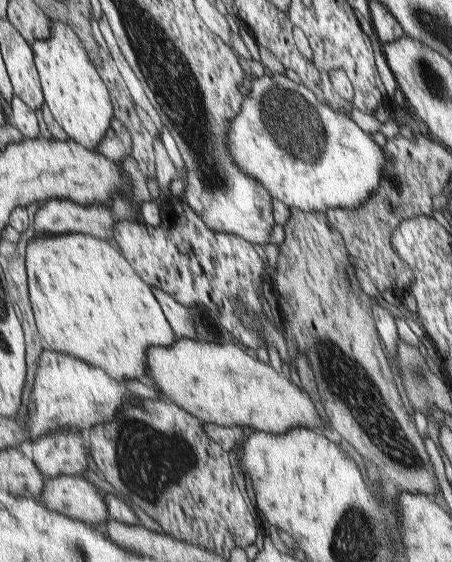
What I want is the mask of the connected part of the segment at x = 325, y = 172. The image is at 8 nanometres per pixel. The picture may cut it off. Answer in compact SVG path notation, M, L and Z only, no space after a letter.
M273 73L272 75L263 75L258 79L252 79L252 89L248 93L248 96L245 101L245 105L242 108L241 115L238 116L234 121L230 123L230 131L226 133L226 147L234 159L234 163L246 173L250 175L252 179L256 179L266 191L270 194L272 199L276 201L282 201L288 209L300 209L311 215L311 213L322 213L325 214L330 209L356 209L358 205L362 205L370 194L381 185L380 175L382 175L382 165L386 165L386 155L384 155L384 149L374 143L374 139L362 131L350 116L340 114L338 111L335 111L333 108L320 103L314 93L310 89L306 88L303 83L292 81L286 77L286 74Z

